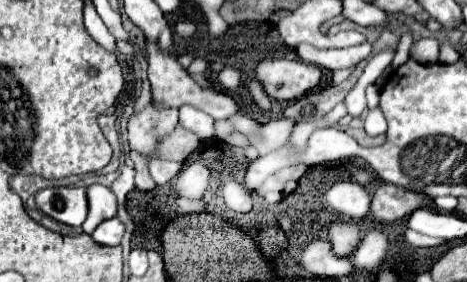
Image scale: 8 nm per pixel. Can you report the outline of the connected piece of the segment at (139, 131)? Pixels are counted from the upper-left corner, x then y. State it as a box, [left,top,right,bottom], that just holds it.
[129,105,178,155]

